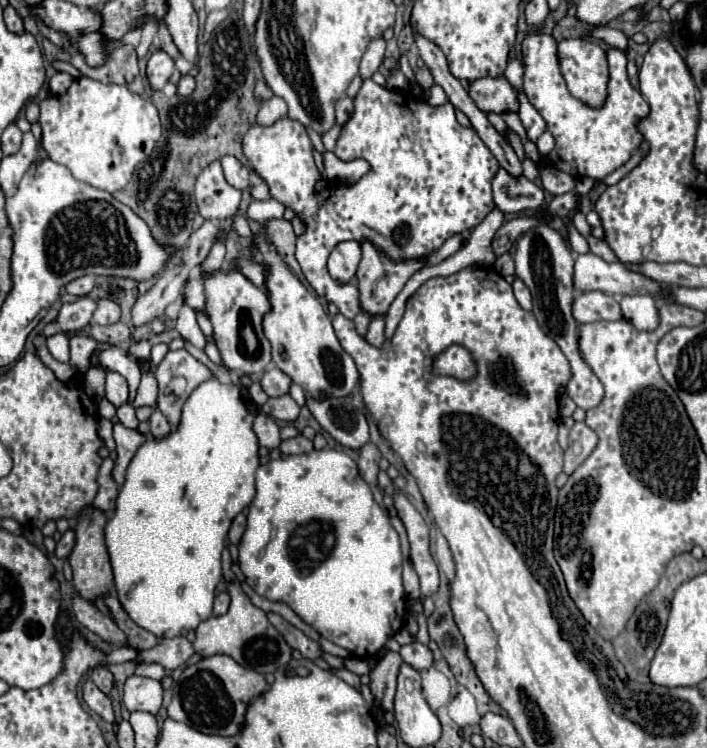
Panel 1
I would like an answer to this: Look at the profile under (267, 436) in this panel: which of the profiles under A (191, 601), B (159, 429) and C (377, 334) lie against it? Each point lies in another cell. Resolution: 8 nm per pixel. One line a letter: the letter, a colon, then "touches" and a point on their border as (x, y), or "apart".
A: touches (254, 431)
B: apart
C: apart

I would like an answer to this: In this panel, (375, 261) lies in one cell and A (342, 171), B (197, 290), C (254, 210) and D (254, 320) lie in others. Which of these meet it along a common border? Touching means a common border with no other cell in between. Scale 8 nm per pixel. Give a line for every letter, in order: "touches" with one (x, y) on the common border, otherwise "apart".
A: apart
B: apart
C: apart
D: apart

